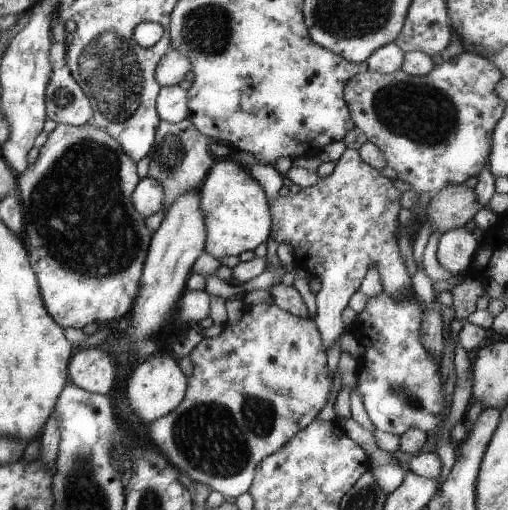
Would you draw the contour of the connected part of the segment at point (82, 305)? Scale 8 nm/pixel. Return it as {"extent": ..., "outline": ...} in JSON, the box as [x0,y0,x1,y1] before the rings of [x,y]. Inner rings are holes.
{"extent":[16,122,151,329],"outline":[[[85,122],[82,126],[67,124],[57,124],[55,128],[47,134],[46,141],[39,148],[36,160],[28,165],[28,168],[20,176],[17,176],[16,192],[19,194],[22,205],[22,220],[24,240],[27,242],[29,250],[30,266],[37,276],[39,293],[48,314],[52,320],[62,328],[91,329],[100,327],[103,324],[112,324],[119,319],[127,318],[131,310],[132,303],[137,297],[139,289],[140,275],[146,258],[147,248],[151,234],[144,225],[143,216],[133,207],[131,194],[136,183],[139,181],[136,175],[136,165],[126,153],[122,152],[121,146],[104,129]]]}

